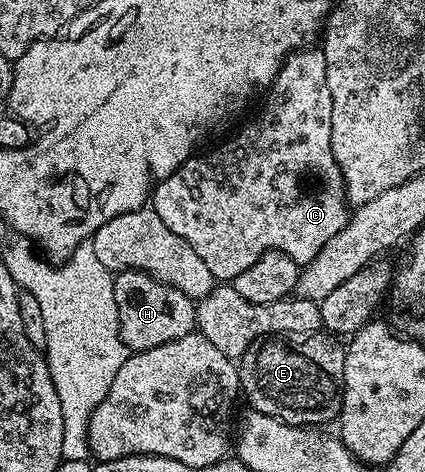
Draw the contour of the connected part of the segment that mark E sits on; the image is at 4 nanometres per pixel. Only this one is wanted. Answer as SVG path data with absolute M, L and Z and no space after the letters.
M324 331L312 332L306 336L296 338L262 338L253 341L249 349L239 358L239 388L249 399L248 407L254 412L262 412L268 416L274 416L277 420L283 420L286 424L296 424L298 426L325 426L328 420L336 421L341 415L341 389L344 388L343 374L345 373L345 348L342 341L332 334L326 334Z

